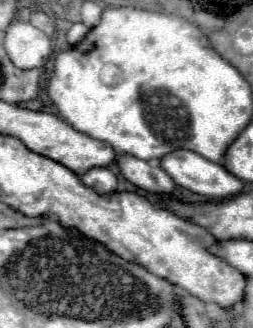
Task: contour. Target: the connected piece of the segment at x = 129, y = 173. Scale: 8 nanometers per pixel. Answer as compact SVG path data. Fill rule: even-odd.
M119 156L117 166L129 182L133 182L137 188L145 192L151 192L151 194L157 192L157 196L161 196L161 194L171 194L177 188L175 182L169 178L169 174L163 172L163 168L151 166L145 160L139 160L133 156Z

